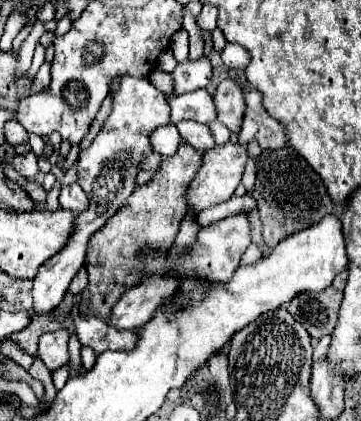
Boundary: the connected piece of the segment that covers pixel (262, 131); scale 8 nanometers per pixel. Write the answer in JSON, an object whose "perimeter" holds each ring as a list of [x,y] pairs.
{"perimeter":[[[244,87],[246,91],[246,113],[242,129],[238,133],[240,143],[258,141],[262,149],[282,149],[288,143],[286,127],[268,115],[262,105],[262,95],[254,87]]]}

